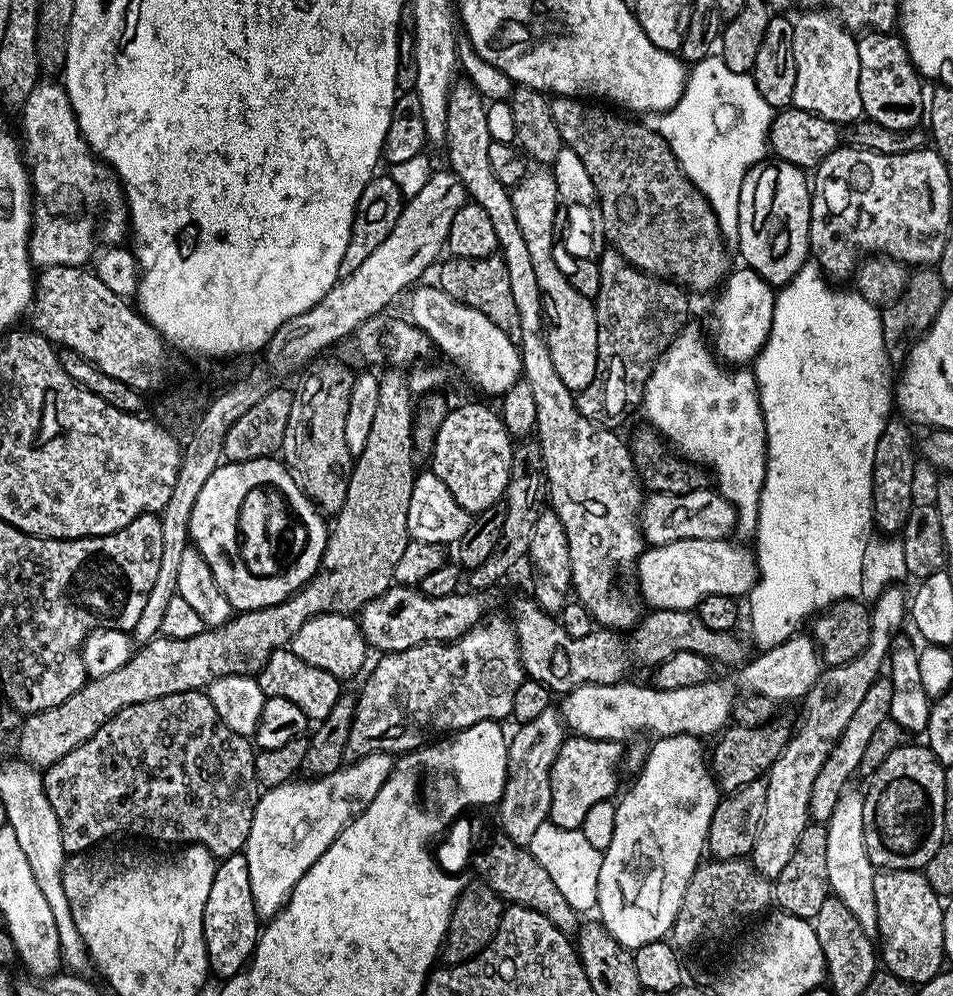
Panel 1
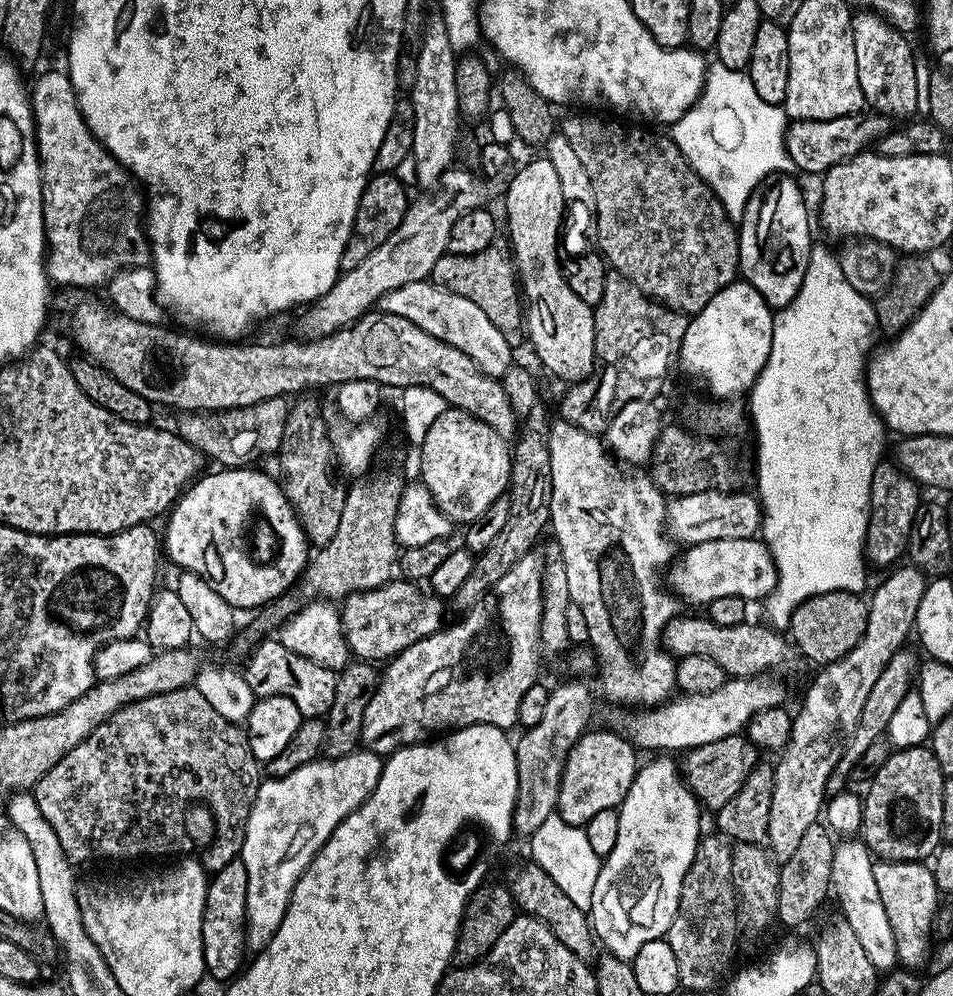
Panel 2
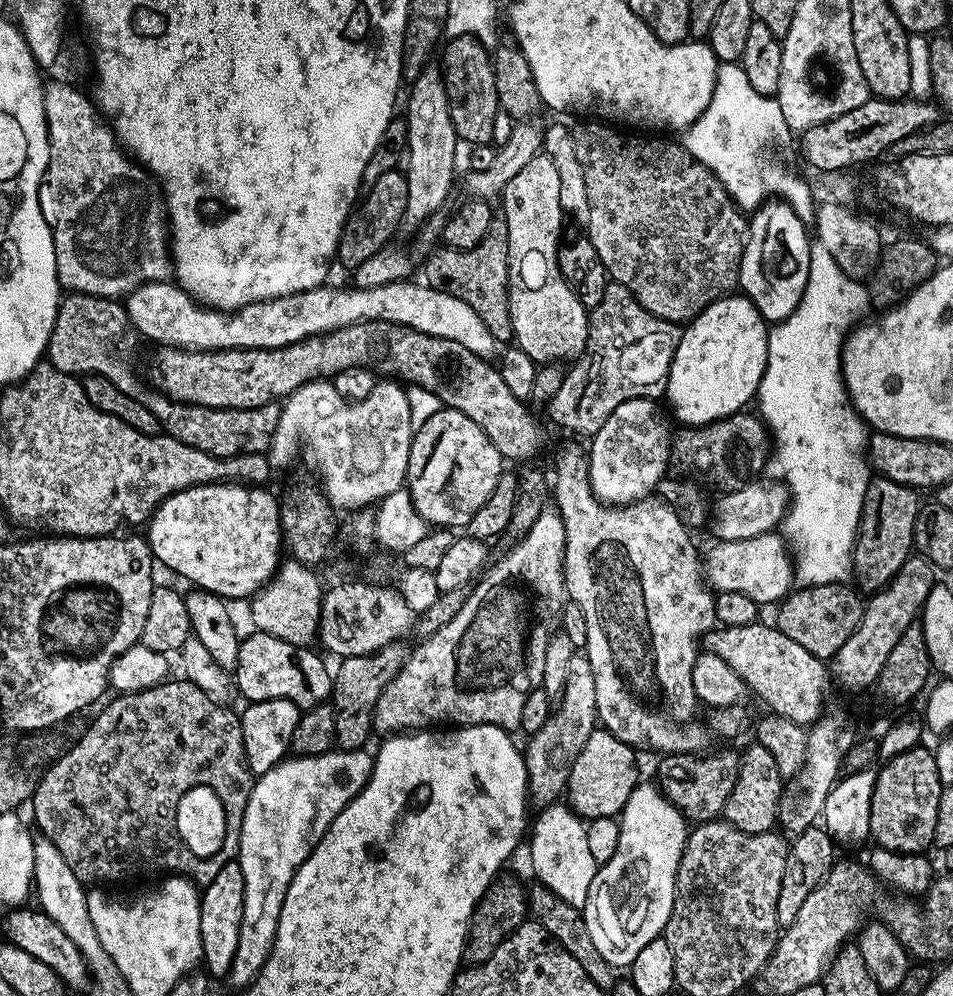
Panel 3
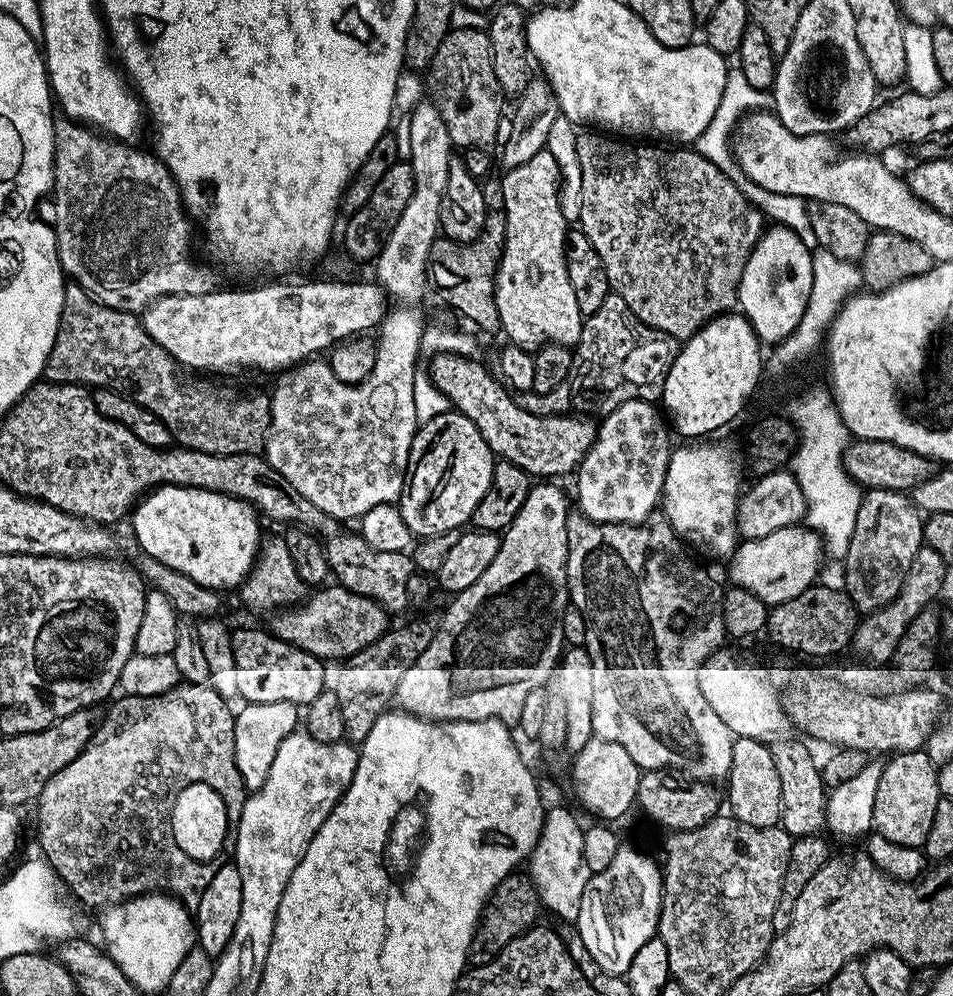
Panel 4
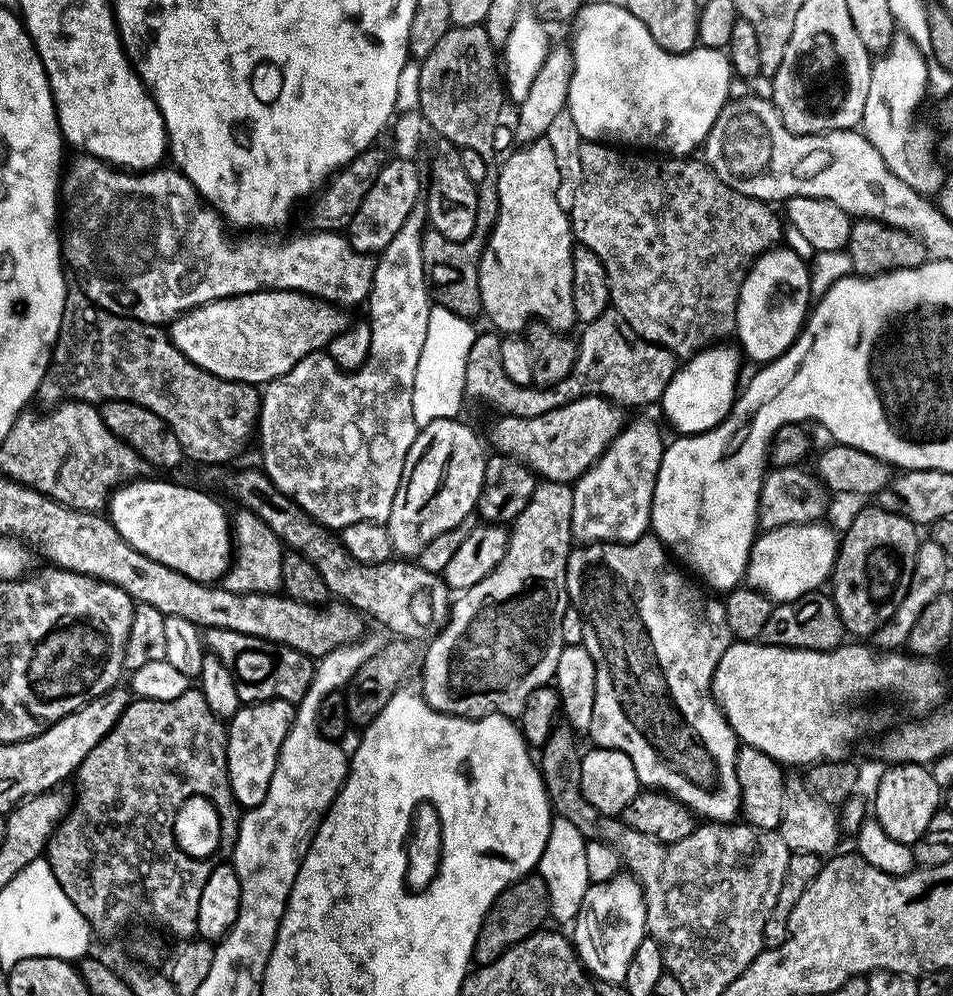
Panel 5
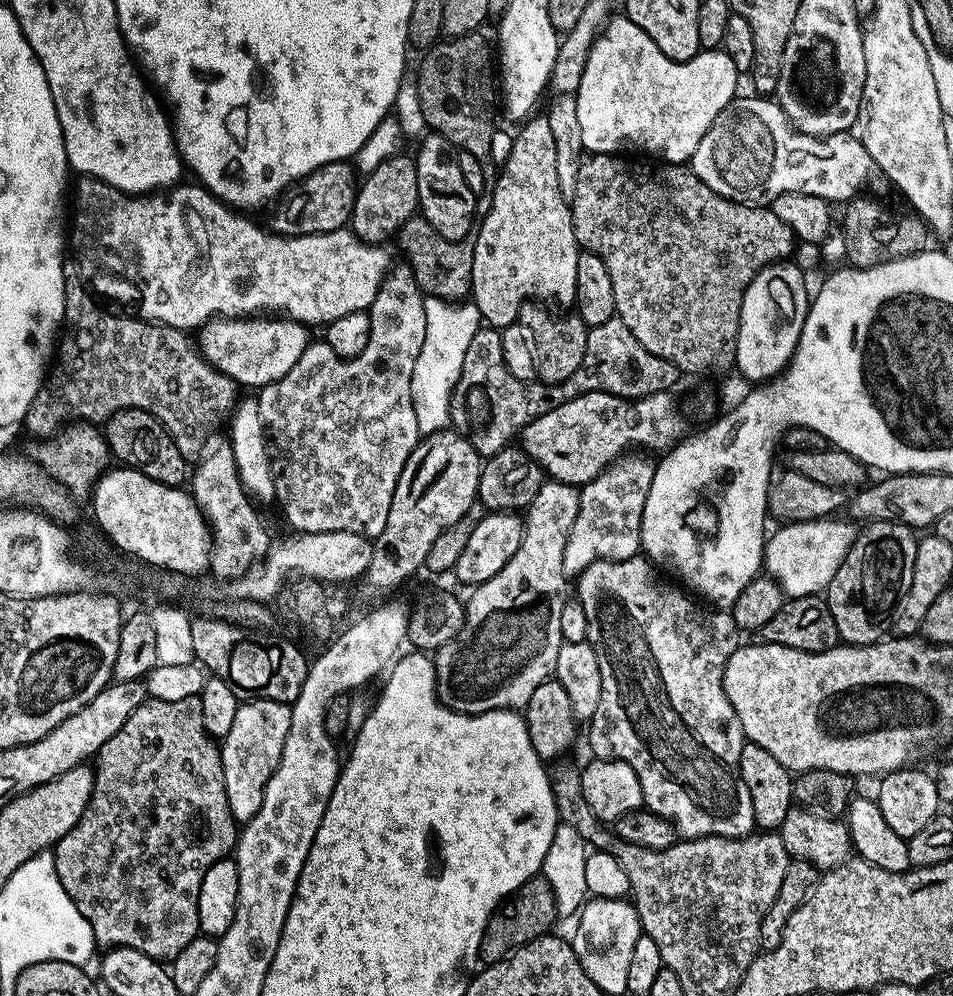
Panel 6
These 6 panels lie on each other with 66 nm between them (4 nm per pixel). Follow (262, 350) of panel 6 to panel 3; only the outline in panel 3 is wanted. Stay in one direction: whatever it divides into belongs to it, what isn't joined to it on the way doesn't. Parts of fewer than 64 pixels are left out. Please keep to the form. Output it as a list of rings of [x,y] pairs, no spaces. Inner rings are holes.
[[[152,280],[128,293],[126,307],[131,327],[143,339],[145,336],[159,346],[190,348],[194,352],[217,352],[223,348],[285,348],[309,340],[311,336],[337,332],[351,324],[381,320],[453,340],[485,358],[497,355],[494,334],[486,330],[482,318],[478,318],[466,302],[434,290],[424,282],[408,283],[395,280],[393,284],[373,288],[349,286],[337,292],[331,292],[328,286],[321,286],[282,298],[263,300],[231,313],[201,304],[175,283]]]

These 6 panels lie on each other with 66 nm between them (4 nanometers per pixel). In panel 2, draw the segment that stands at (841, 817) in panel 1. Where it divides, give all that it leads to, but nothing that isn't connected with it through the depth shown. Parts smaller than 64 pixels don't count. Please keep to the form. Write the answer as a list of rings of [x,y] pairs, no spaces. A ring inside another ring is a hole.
[[[844,838],[836,844],[832,883],[834,900],[840,903],[842,919],[850,922],[854,935],[862,941],[870,962],[877,973],[887,974],[897,967],[898,946],[894,946],[894,930],[890,930],[890,918],[886,918],[886,906],[882,906],[882,894],[878,894],[878,885],[874,882],[872,869],[874,857],[868,851],[863,839]]]

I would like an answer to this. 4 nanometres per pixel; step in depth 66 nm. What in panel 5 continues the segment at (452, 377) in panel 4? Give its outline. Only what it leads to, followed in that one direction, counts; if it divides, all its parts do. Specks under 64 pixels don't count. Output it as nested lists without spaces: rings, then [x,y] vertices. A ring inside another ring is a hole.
[[[585,394],[549,413],[534,418],[501,415],[492,428],[492,444],[497,453],[513,456],[537,477],[568,484],[578,479],[607,450],[626,423],[626,417],[613,401]]]

